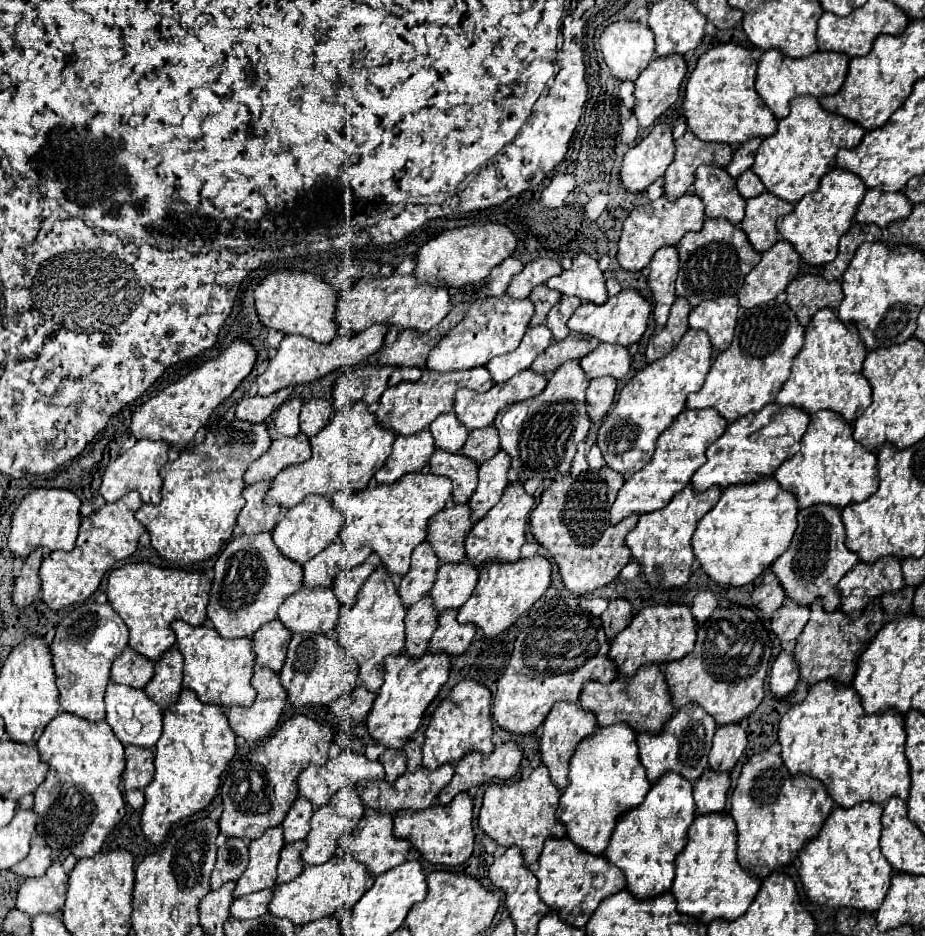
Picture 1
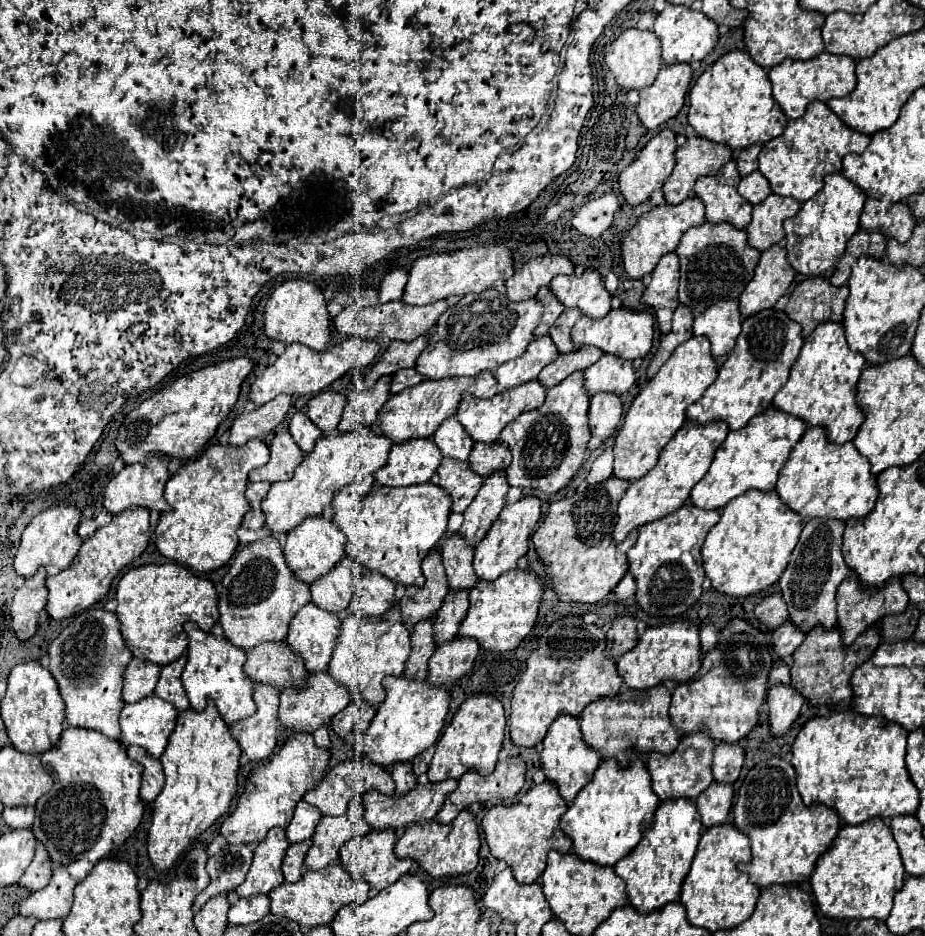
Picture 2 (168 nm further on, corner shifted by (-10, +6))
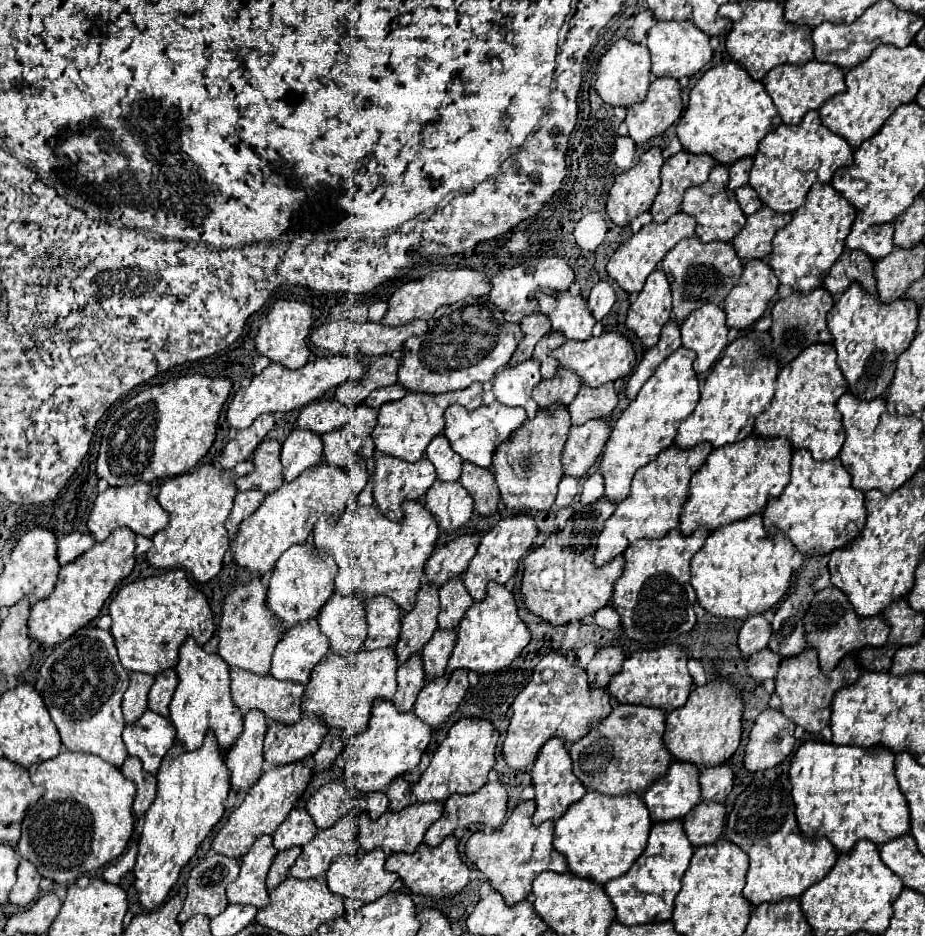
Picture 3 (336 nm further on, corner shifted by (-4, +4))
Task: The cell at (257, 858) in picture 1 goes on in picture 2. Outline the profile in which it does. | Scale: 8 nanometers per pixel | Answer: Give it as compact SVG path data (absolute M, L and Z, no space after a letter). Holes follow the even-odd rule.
M271 828L267 838L257 844L253 864L247 872L247 878L235 890L235 894L241 898L249 898L249 896L257 896L257 894L269 894L273 888L283 884L281 862L285 858L287 848L289 848L289 842L285 838L285 830L283 828Z

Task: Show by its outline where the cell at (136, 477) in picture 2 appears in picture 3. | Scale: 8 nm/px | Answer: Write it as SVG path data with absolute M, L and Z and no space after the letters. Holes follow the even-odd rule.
M143 480L131 486L117 486L117 488L109 486L105 492L97 496L93 512L87 522L89 532L95 536L95 540L105 540L115 528L121 528L121 526L127 526L135 534L141 534L141 536L153 536L155 532L163 530L167 524L169 524L167 512L161 508L161 504L151 494L149 482L143 482Z

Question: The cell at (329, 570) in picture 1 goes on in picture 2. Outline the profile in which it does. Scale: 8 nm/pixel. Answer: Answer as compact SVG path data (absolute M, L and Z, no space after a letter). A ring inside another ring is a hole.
M343 556L343 560L331 570L331 574L321 576L315 586L311 586L311 602L335 616L341 616L351 606L355 582L361 576L361 566L357 566L353 558Z

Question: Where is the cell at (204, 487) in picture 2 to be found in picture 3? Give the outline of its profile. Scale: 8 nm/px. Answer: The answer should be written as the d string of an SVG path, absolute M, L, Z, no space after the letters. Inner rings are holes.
M239 462L231 470L221 470L217 464L201 464L193 472L183 472L161 484L157 502L169 512L169 526L157 532L153 548L147 552L147 562L161 570L187 570L195 582L209 582L223 568L223 556L229 548L225 520L231 512L237 494L235 480L253 470L253 462Z

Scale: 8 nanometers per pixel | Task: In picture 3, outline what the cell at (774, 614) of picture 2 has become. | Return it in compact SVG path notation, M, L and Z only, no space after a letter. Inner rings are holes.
M763 614L749 616L739 632L739 650L743 658L749 658L753 652L767 648L771 638L771 622Z

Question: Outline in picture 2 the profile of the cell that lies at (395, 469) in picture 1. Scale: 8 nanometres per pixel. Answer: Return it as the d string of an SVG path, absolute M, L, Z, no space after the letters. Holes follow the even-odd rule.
M417 438L393 444L387 464L375 472L381 486L411 486L433 478L443 456L431 438Z

